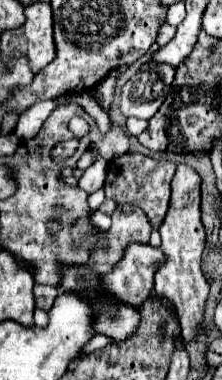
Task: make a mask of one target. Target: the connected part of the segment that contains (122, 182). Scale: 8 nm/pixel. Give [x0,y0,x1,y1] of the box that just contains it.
[105,154,175,228]

